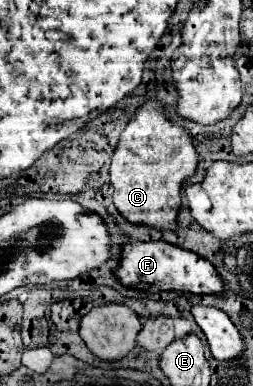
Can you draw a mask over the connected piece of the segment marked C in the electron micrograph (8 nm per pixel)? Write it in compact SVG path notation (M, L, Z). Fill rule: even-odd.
M159 100L143 104L121 132L111 158L111 186L115 208L133 224L147 224L159 230L173 230L181 208L181 182L195 174L199 154L185 128L167 118Z

